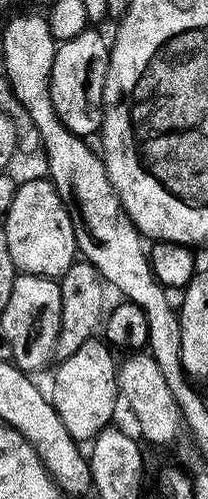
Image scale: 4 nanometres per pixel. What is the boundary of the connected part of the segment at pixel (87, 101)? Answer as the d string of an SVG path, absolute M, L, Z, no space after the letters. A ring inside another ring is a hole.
M88 27L76 39L68 39L58 45L50 76L50 98L56 115L75 135L83 139L97 134L102 127L102 104L104 83L110 62L110 45L97 33L97 28Z

